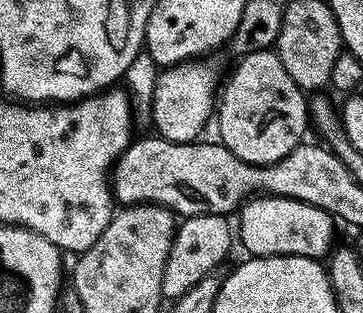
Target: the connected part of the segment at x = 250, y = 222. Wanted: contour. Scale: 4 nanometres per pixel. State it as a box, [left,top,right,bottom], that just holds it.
[236,195,335,259]

